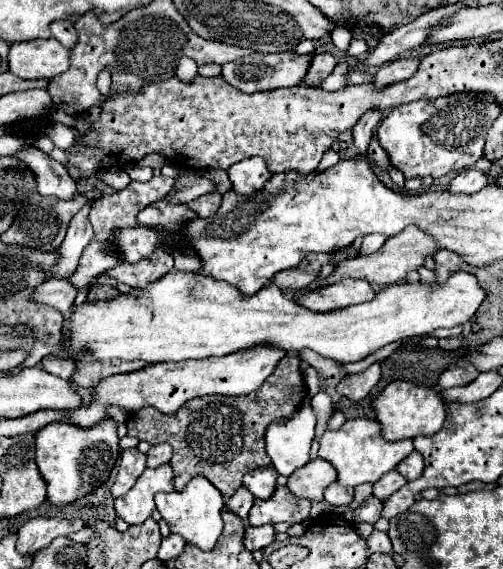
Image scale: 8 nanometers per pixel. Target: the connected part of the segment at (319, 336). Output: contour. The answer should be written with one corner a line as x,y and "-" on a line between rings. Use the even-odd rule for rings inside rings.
466,271
454,273
446,283
438,285
388,285
376,293
372,301
350,305
344,309
336,309
334,313
312,313
304,309
276,285
266,285
260,293
252,297
242,297
232,285
224,281
216,281
212,277
200,277
194,273
168,273
156,283
150,283
146,289
132,289
130,295
120,295
112,301
98,301
98,303
82,303
72,313
70,323
70,341
62,345
58,355
62,357
76,357
80,351
90,351
96,359
124,359
136,361
144,359
148,363
162,363
162,361
184,361
184,359
206,359
206,357
224,357
228,353
238,353
252,349
256,345
272,345
284,351
300,351
312,349
322,357
328,357
338,363
360,361
370,353
382,349
390,343
400,343
408,337
418,337
432,333
440,327
456,327
468,323
482,301
486,299
486,291
478,285
476,277

